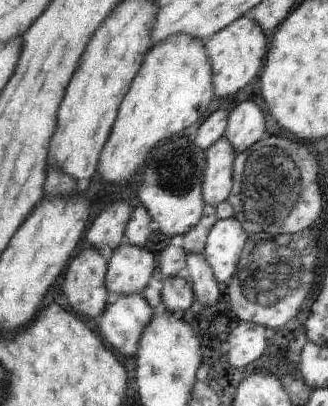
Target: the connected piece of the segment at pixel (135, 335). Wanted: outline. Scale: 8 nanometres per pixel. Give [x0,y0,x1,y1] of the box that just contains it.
[97,294,154,357]

